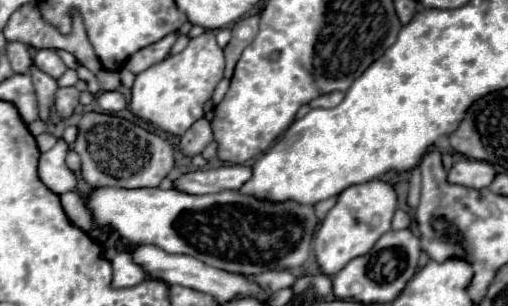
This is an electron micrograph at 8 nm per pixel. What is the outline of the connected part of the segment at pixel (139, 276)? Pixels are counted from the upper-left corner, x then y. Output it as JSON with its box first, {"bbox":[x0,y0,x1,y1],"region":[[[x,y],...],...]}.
{"bbox":[112,251,146,287],"region":[[[118,251],[112,259],[112,285],[114,287],[134,287],[146,279],[146,273],[136,265],[126,251]]]}

